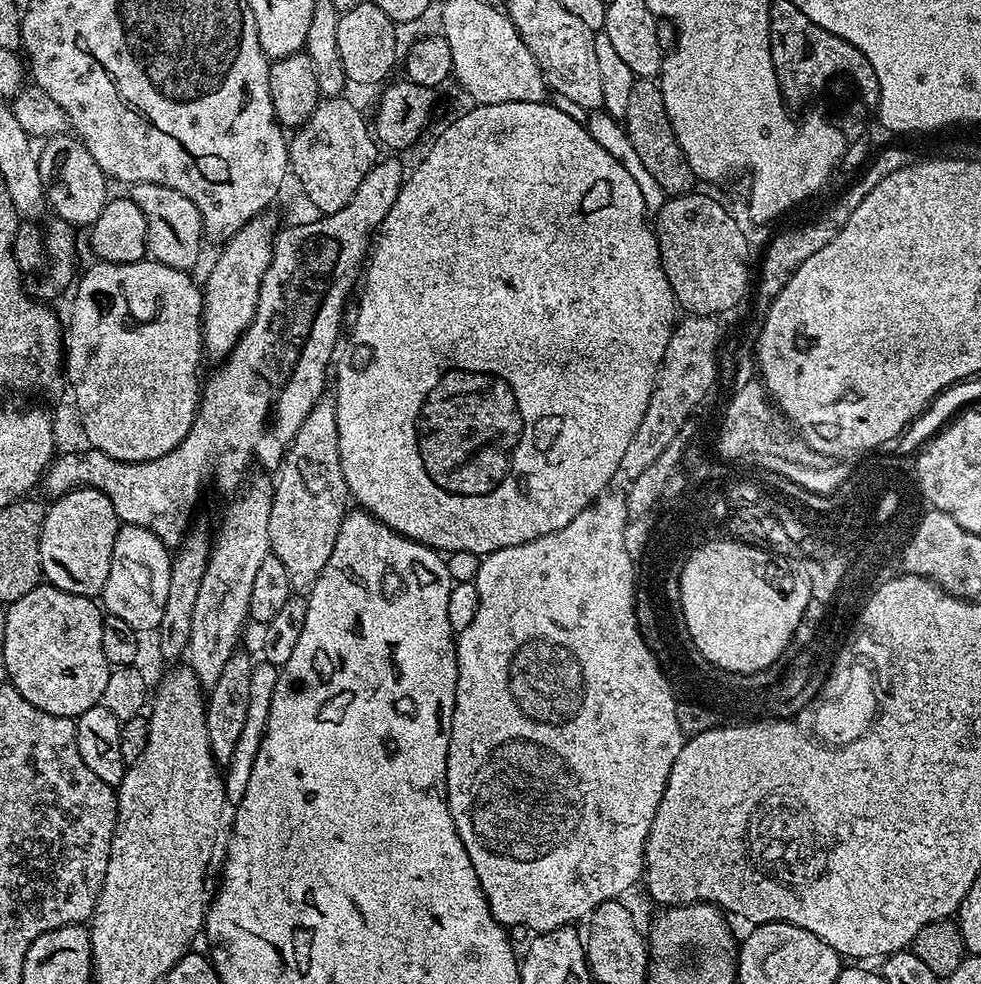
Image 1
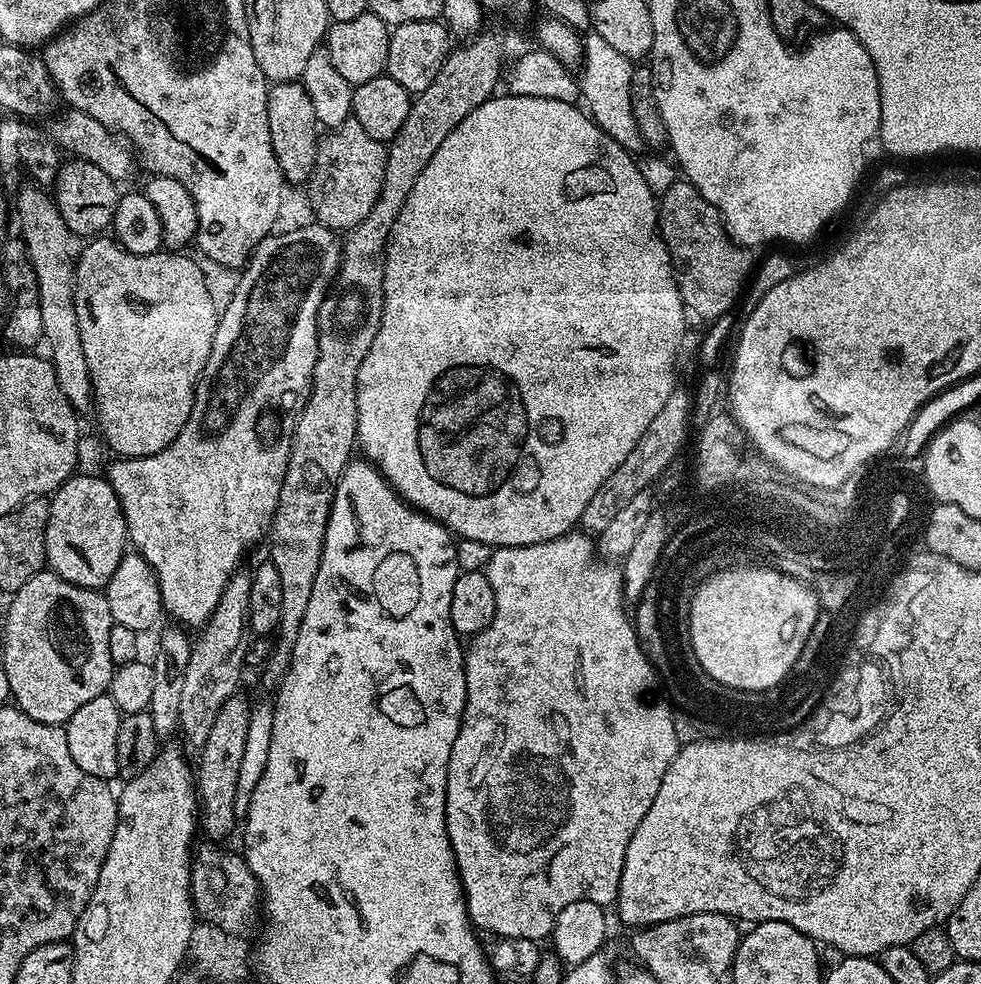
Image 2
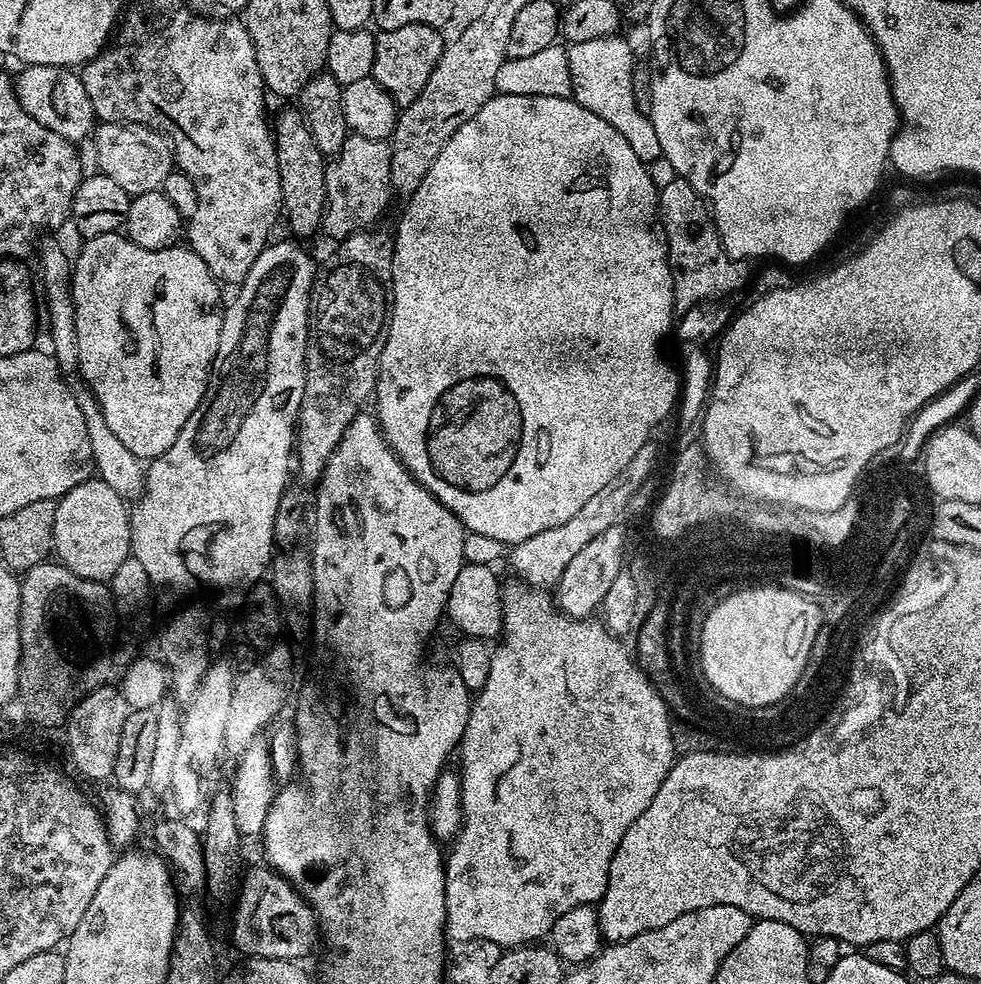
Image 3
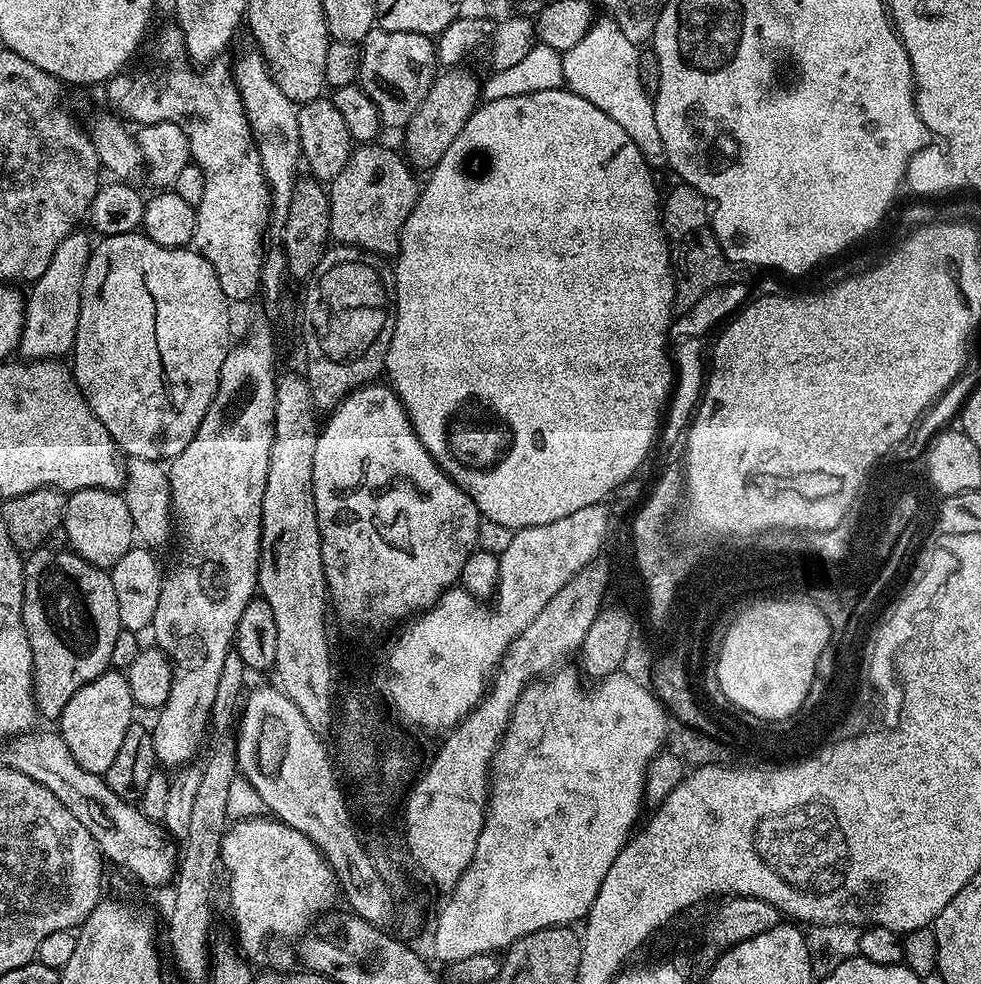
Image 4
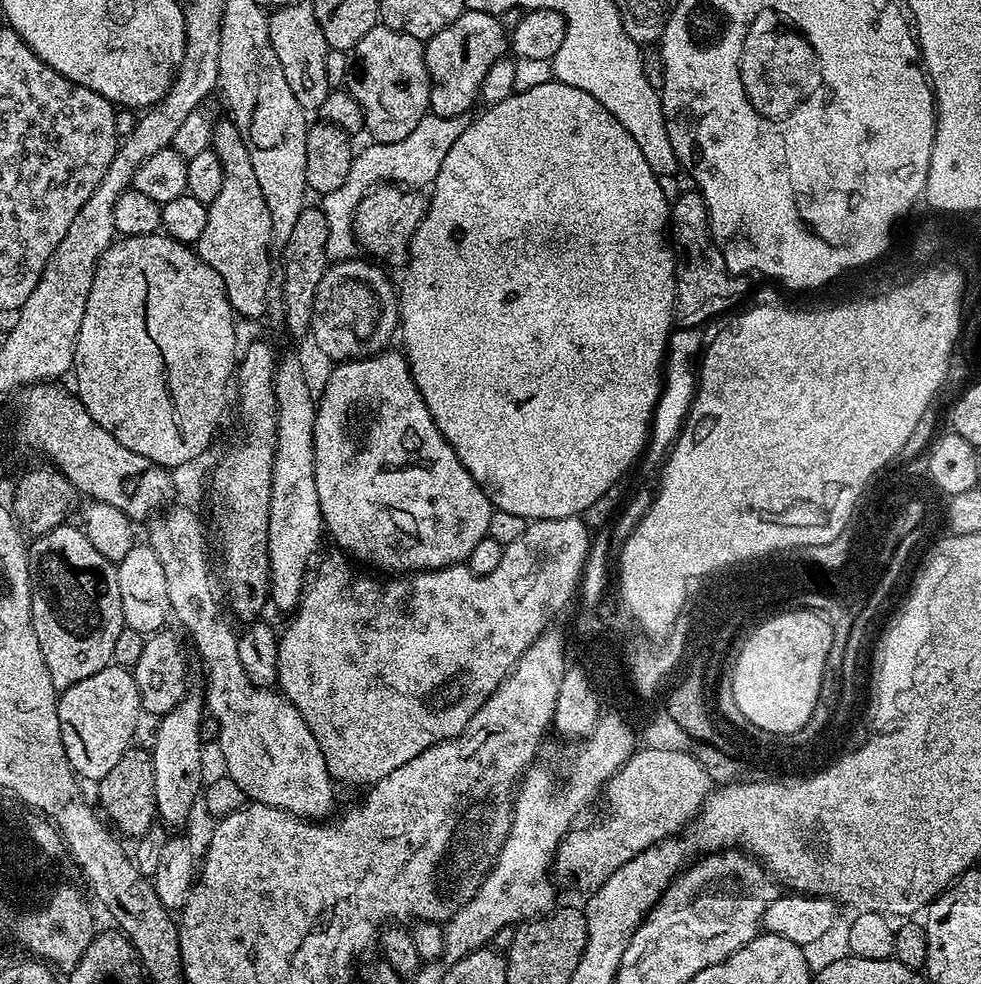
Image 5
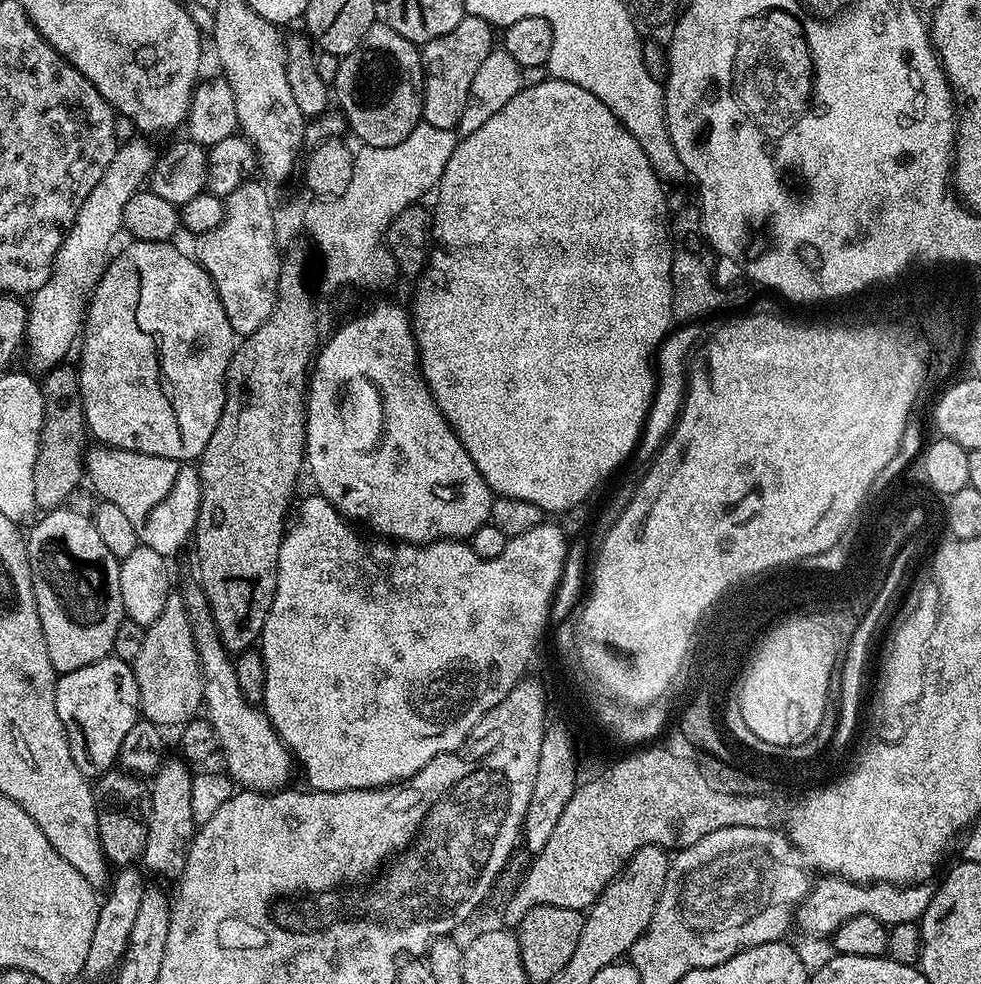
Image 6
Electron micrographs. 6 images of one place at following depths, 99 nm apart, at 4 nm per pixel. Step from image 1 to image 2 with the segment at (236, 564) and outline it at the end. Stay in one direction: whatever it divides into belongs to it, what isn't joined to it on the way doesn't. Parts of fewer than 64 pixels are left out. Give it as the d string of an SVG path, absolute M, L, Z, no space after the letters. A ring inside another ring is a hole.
M244 570L237 571L230 578L226 590L222 590L222 598L218 598L218 606L214 606L214 614L199 629L192 645L190 662L186 666L186 683L182 689L182 710L180 711L179 735L193 750L199 750L214 727L214 718L218 718L218 710L222 710L222 702L226 698L237 695L240 675L246 672L244 662L244 646L249 635L248 607L250 606L251 575Z

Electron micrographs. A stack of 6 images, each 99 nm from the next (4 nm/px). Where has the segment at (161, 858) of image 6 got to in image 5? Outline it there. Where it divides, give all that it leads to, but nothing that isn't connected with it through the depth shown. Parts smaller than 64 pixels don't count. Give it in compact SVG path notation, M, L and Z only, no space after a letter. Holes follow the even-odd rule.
M189 694L174 706L174 710L159 717L156 737L150 743L154 762L154 798L159 823L176 830L187 825L192 808L198 802L204 780L204 749L206 743L201 728L206 717L206 701L203 695Z

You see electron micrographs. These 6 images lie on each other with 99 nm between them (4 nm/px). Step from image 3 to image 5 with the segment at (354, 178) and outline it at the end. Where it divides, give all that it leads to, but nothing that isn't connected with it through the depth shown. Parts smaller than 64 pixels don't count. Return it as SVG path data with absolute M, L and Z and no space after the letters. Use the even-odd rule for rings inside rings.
M382 183L373 187L367 195L361 198L355 210L355 220L352 232L356 236L356 243L364 248L373 261L387 266L389 269L403 269L408 262L408 251L412 245L414 234L428 213L428 200L420 197L416 190L409 190L395 183Z

